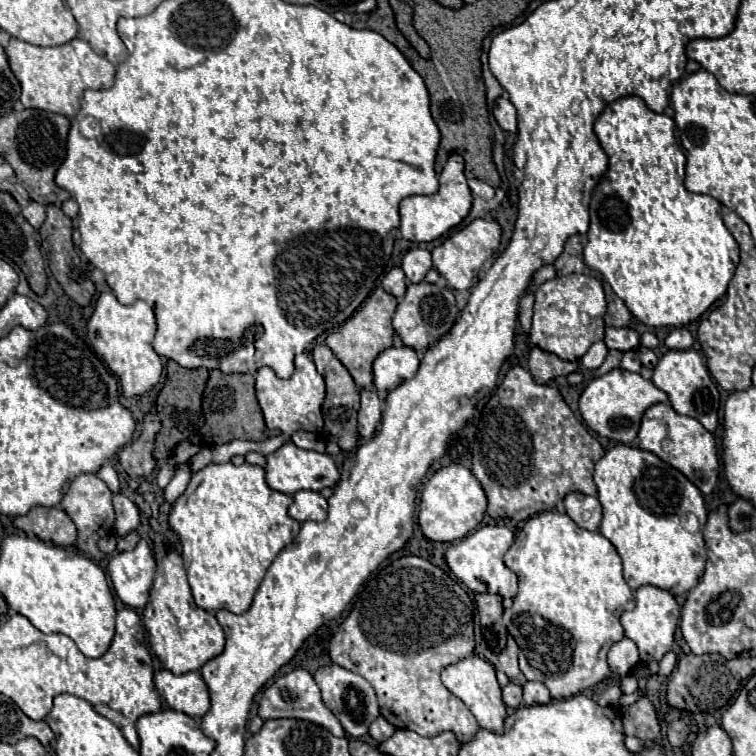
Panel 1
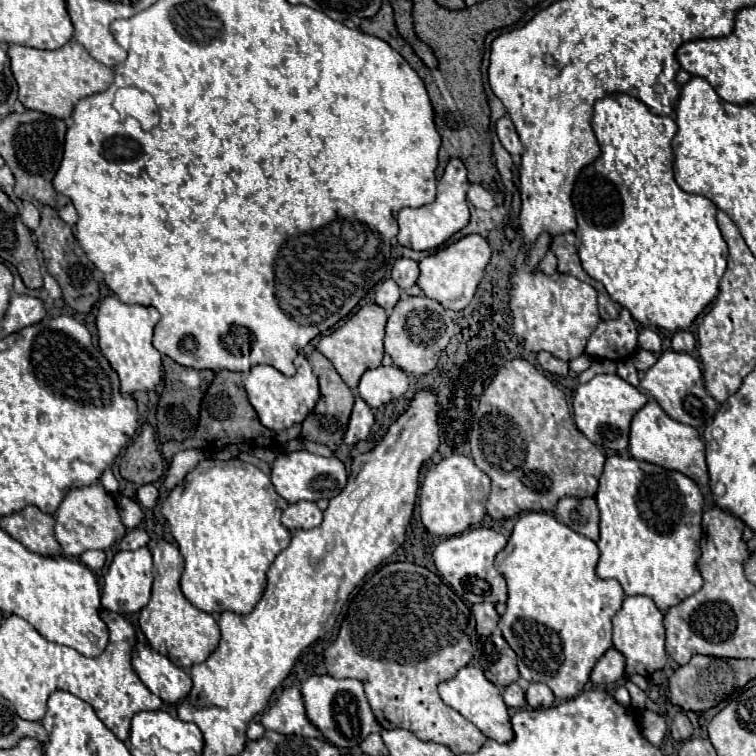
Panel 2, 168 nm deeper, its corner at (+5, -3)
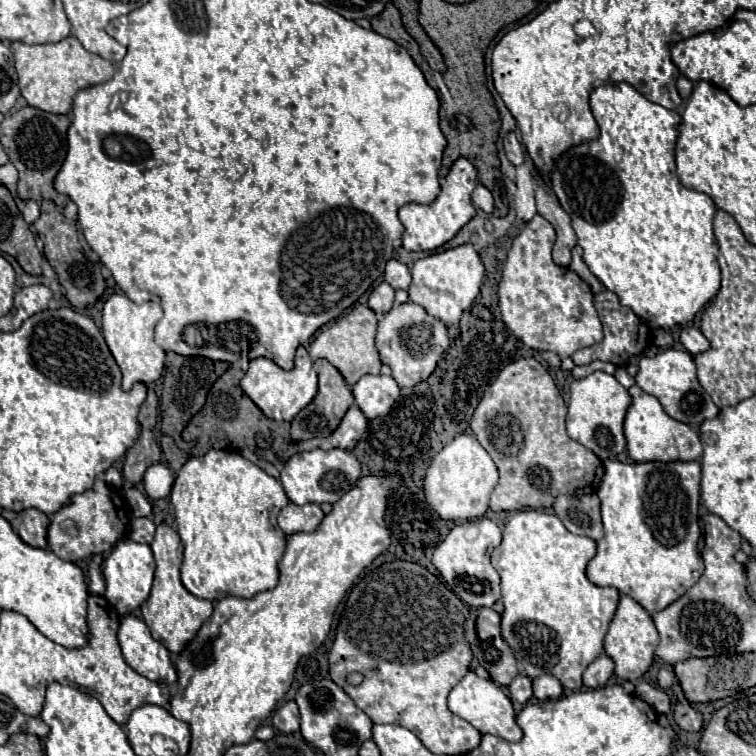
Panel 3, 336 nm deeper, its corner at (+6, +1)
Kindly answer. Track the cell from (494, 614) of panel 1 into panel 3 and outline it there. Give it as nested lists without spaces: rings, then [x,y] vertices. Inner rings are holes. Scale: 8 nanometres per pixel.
[[[480,608],[476,630],[478,630],[480,640],[498,638],[500,636],[500,614],[496,614],[492,608]]]

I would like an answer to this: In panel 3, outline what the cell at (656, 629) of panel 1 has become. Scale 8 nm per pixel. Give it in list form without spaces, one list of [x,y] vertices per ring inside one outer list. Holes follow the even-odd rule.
[[[620,596],[618,610],[610,622],[610,628],[604,638],[604,652],[614,660],[614,674],[622,680],[638,680],[650,664],[654,662],[654,650],[658,646],[658,630],[654,628],[652,616],[634,600],[628,596]]]

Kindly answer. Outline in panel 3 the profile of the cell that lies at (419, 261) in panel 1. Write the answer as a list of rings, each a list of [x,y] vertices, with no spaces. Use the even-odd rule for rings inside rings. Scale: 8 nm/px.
[[[390,260],[386,264],[386,270],[384,270],[384,280],[394,288],[402,288],[402,290],[408,290],[410,286],[410,268],[398,260]]]

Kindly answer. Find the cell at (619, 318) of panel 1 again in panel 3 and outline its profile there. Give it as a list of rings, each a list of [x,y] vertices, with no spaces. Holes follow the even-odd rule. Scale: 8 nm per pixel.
[[[576,246],[574,248],[574,252],[572,252],[572,262],[570,262],[570,270],[574,270],[590,288],[592,288],[592,292],[600,292],[604,286],[600,284],[600,280],[588,270],[588,266],[584,264],[584,260],[582,260],[582,250],[580,250],[580,246]]]

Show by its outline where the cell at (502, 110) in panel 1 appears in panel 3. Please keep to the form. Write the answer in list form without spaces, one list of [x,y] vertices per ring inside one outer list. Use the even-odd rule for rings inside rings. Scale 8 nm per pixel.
[[[510,132],[506,138],[504,138],[504,150],[506,150],[506,156],[508,160],[514,164],[514,166],[522,166],[524,164],[524,152],[522,152],[522,146],[520,142],[516,140],[514,132]]]

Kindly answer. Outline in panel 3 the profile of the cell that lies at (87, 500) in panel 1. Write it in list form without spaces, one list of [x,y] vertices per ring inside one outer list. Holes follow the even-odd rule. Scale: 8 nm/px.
[[[98,478],[94,482],[92,490],[74,496],[72,504],[64,506],[60,512],[56,512],[50,518],[48,546],[62,560],[78,562],[84,558],[92,558],[96,554],[110,552],[114,548],[114,544],[126,534],[126,530],[128,530],[128,518],[124,514],[124,500],[112,488],[108,488],[108,484],[102,478]],[[66,520],[70,520],[76,526],[74,536],[70,536],[62,530],[62,522],[66,522]]]

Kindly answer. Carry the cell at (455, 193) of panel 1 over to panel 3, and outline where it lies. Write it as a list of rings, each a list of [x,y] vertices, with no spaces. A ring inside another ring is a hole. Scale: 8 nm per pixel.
[[[458,158],[444,184],[442,184],[442,192],[438,194],[438,198],[432,204],[406,204],[400,208],[398,216],[400,222],[404,224],[406,232],[402,236],[402,246],[404,250],[412,250],[412,252],[428,252],[428,250],[436,250],[440,246],[444,246],[448,240],[452,240],[456,236],[456,232],[468,224],[468,220],[476,214],[476,208],[472,206],[470,194],[472,190],[478,186],[478,176],[476,176],[476,168],[472,166],[470,160],[466,158]]]

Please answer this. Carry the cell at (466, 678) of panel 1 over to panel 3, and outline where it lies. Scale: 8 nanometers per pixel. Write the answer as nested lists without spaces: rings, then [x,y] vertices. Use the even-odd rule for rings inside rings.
[[[472,670],[452,688],[452,692],[448,696],[448,706],[456,716],[470,722],[482,734],[492,734],[492,736],[504,738],[508,742],[522,740],[522,730],[516,724],[516,712],[514,712],[512,700],[492,680],[482,680]]]

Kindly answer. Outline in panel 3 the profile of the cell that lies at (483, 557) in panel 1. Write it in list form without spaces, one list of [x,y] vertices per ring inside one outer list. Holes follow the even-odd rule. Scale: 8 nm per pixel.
[[[478,518],[456,524],[432,554],[432,564],[436,566],[440,576],[446,580],[450,590],[468,606],[484,608],[500,600],[500,576],[490,564],[490,554],[500,544],[500,540],[502,530],[498,528],[498,524],[488,518]]]

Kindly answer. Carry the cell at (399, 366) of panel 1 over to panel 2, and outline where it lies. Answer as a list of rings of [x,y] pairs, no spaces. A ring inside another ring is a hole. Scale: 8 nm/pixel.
[[[379,366],[367,370],[359,382],[359,396],[371,406],[377,408],[387,404],[391,398],[405,394],[409,386],[407,372],[399,366]]]

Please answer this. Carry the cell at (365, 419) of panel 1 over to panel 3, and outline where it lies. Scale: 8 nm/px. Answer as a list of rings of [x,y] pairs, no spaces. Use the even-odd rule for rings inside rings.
[[[352,406],[346,412],[346,416],[342,418],[342,422],[338,424],[338,428],[330,436],[312,438],[306,442],[296,442],[292,448],[294,448],[294,452],[308,452],[314,448],[322,448],[322,450],[346,448],[346,450],[352,450],[364,432],[366,432],[366,416],[360,412],[358,406]]]

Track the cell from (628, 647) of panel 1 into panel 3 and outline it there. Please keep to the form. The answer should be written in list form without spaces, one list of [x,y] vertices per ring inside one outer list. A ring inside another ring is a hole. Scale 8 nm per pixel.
[[[602,654],[586,668],[582,682],[586,688],[602,688],[604,684],[610,682],[612,674],[614,674],[614,664],[610,664],[610,658]]]

